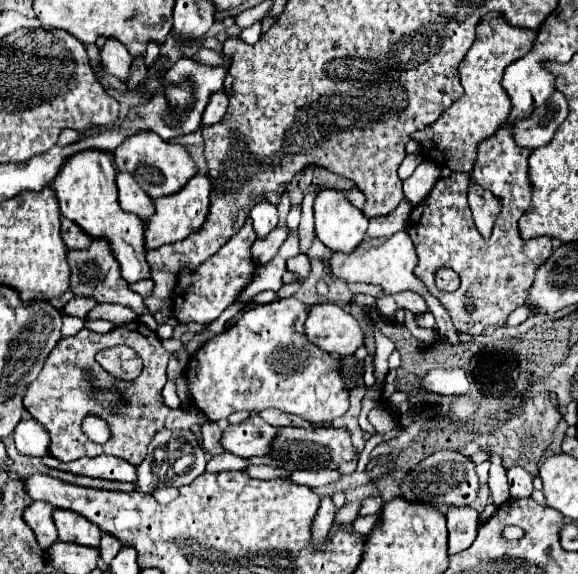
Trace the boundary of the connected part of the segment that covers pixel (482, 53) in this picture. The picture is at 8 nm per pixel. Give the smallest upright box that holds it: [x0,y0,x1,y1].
[413,16,537,172]

